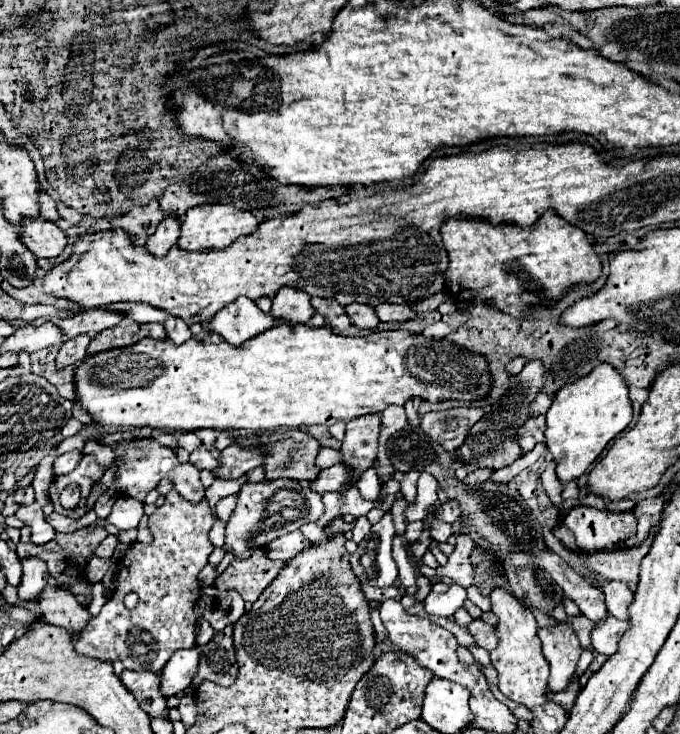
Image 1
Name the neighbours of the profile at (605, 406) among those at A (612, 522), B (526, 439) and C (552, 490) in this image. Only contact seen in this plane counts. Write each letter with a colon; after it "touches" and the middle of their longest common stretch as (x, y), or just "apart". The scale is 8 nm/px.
A: apart
B: touches (545, 428)
C: touches (555, 472)

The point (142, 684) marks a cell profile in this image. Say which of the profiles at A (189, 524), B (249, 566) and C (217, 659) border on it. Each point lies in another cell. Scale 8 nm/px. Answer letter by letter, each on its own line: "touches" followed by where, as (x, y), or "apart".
A: touches (142, 671)
B: apart
C: apart

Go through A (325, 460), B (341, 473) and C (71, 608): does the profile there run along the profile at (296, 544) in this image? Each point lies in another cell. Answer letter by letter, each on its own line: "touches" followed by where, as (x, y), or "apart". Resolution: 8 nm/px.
A: apart
B: apart
C: apart

